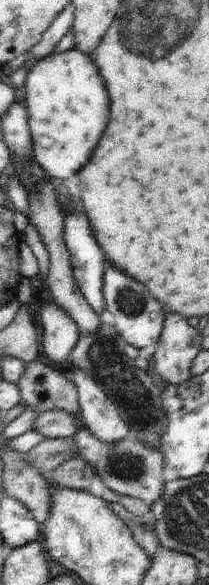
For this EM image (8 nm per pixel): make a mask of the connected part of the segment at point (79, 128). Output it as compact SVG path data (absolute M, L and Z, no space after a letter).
M78 47L54 54L31 69L26 90L37 162L50 177L72 178L92 160L110 126L112 96L101 66Z

